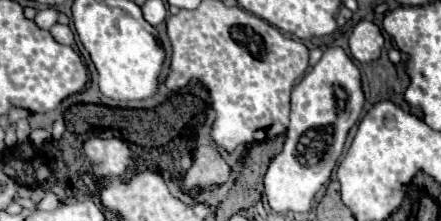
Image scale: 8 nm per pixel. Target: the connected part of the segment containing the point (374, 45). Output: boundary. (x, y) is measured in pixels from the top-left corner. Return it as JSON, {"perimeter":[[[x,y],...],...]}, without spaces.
{"perimeter":[[[359,21],[349,37],[349,49],[353,57],[361,63],[379,59],[381,49],[383,49],[381,29],[371,21]]]}

